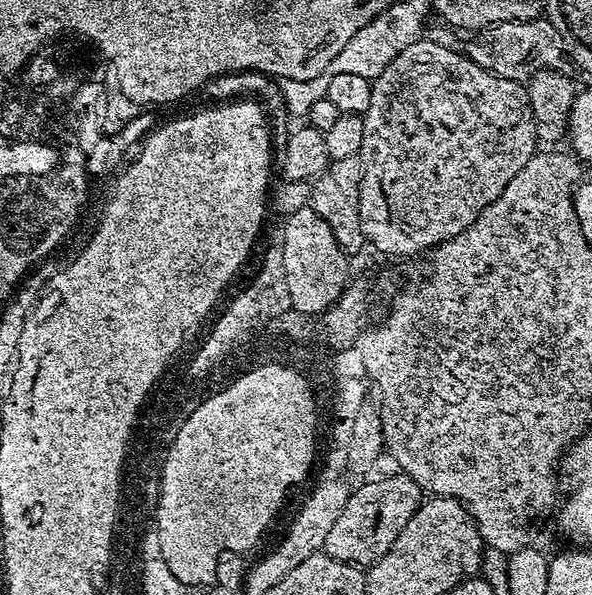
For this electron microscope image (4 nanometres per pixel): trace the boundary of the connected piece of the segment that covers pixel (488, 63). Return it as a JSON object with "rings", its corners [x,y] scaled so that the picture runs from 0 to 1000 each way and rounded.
{"rings":[[[916,27],[894,37],[846,37],[838,44],[819,44],[816,50],[799,52],[789,64],[794,66],[784,79],[787,96],[851,134],[889,141],[914,118],[941,118],[951,109],[949,97],[953,104],[946,54],[939,54],[929,35]]]}

